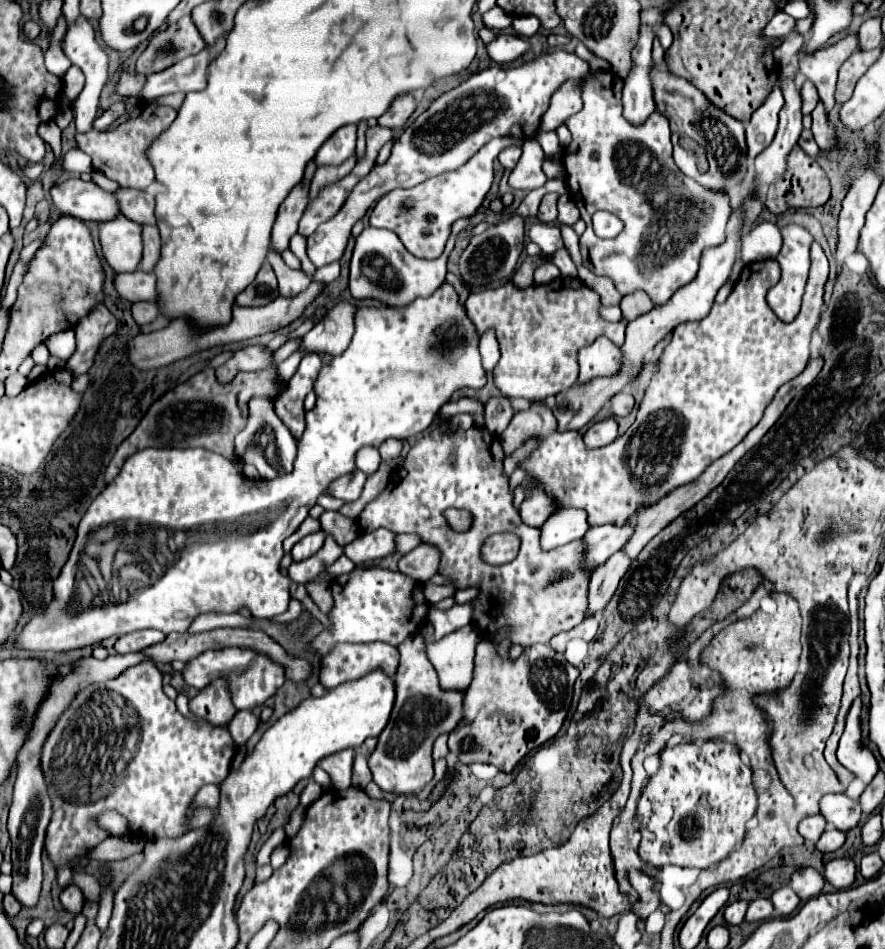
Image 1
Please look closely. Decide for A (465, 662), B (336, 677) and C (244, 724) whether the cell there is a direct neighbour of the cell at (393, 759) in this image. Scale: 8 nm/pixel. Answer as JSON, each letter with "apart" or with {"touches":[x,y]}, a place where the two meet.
{"A":{"touches":[437,674]},"B":{"touches":[399,660]},"C":"apart"}

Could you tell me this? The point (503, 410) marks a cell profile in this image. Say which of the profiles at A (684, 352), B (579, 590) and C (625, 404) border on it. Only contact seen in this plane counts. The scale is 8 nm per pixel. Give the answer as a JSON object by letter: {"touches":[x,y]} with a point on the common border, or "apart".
{"A":{"touches":[508,425]},"B":{"touches":[491,432]},"C":"apart"}

